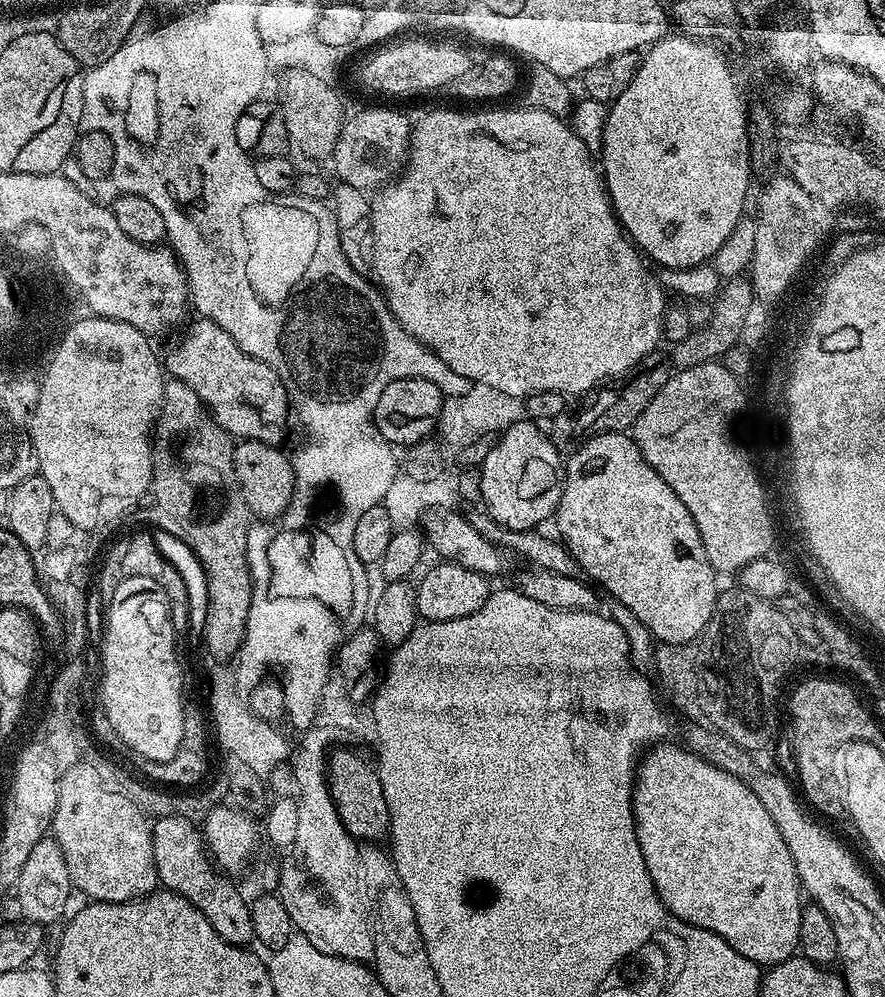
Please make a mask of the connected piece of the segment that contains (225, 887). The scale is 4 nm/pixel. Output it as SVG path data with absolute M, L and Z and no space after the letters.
M186 816L162 817L152 838L157 881L167 891L177 892L190 901L218 930L226 942L248 946L253 943L252 909L249 901L231 884L229 877L217 869L205 843L204 833Z

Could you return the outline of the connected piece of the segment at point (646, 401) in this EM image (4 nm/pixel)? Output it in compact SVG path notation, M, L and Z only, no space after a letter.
M659 351L652 352L624 375L601 384L593 391L583 393L579 397L580 405L576 409L564 411L551 421L550 439L561 457L572 456L587 440L601 436L604 432L627 433L631 429L636 419L642 414L642 410L650 406L654 394L658 394L658 390L662 390L662 386L666 386L668 381L670 364L660 355Z

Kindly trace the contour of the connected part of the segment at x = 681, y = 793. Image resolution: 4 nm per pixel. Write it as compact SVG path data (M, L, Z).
M661 742L645 751L636 770L636 781L632 786L632 813L636 819L638 846L642 850L642 858L646 862L646 870L650 870L650 878L658 890L658 898L682 922L698 926L702 930L710 930L718 934L749 964L771 966L788 960L797 951L800 942L800 909L802 907L802 887L799 875L796 873L794 858L783 841L779 828L773 818L766 812L759 798L726 770L718 769L708 760L696 756L688 748L679 743Z

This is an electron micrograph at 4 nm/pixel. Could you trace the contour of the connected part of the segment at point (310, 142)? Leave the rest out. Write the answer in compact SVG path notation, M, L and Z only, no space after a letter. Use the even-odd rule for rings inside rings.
M296 68L283 73L284 81L280 84L278 103L282 114L286 118L286 130L293 149L297 148L304 156L312 160L331 157L336 143L344 129L346 111L340 96L335 92L333 85L313 74Z

